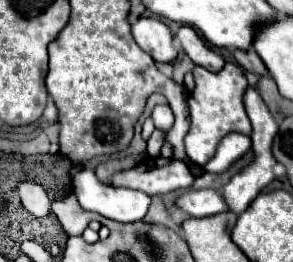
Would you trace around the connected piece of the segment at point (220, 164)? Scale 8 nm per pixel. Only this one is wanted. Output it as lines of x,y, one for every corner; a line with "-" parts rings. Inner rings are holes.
228,133
214,153
214,157
208,161
208,173
222,173
226,171
236,159
240,159
250,149
250,137
242,133

